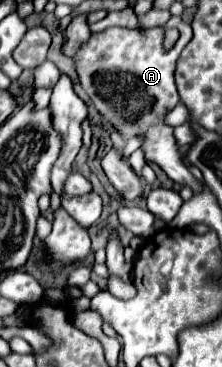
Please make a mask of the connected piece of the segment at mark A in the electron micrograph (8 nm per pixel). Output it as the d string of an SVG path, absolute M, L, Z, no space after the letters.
M171 16L165 26L177 28L181 32L177 44L167 52L163 50L163 28L131 30L113 26L91 34L89 40L79 46L75 54L75 68L83 90L89 94L91 102L111 128L115 128L125 138L141 136L141 148L149 164L157 164L173 182L201 192L201 184L193 178L185 156L177 148L173 126L165 124L167 112L179 102L173 72L181 50L191 40L191 26L179 16Z

